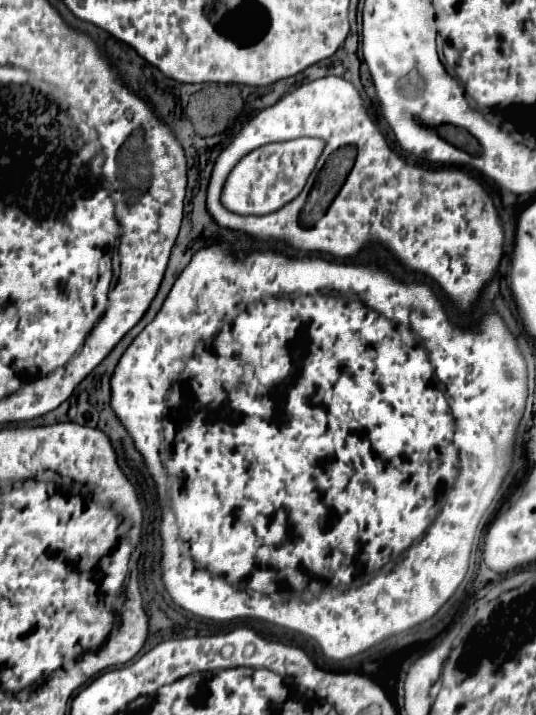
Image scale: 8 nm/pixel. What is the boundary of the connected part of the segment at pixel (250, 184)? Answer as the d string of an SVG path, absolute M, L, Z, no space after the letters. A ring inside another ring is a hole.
M301 137L285 143L271 143L251 151L237 163L223 187L221 197L225 207L239 215L267 215L281 209L303 191L317 157L323 151L323 145L325 143L321 143L321 139Z

